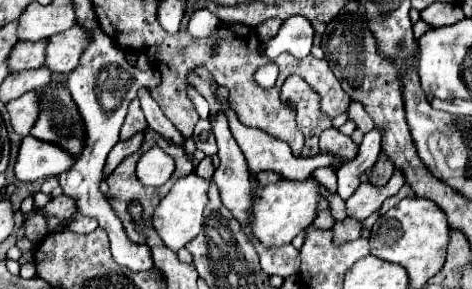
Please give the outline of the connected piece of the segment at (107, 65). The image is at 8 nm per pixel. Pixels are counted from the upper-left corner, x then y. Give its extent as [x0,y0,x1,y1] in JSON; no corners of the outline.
[60,30,160,272]

